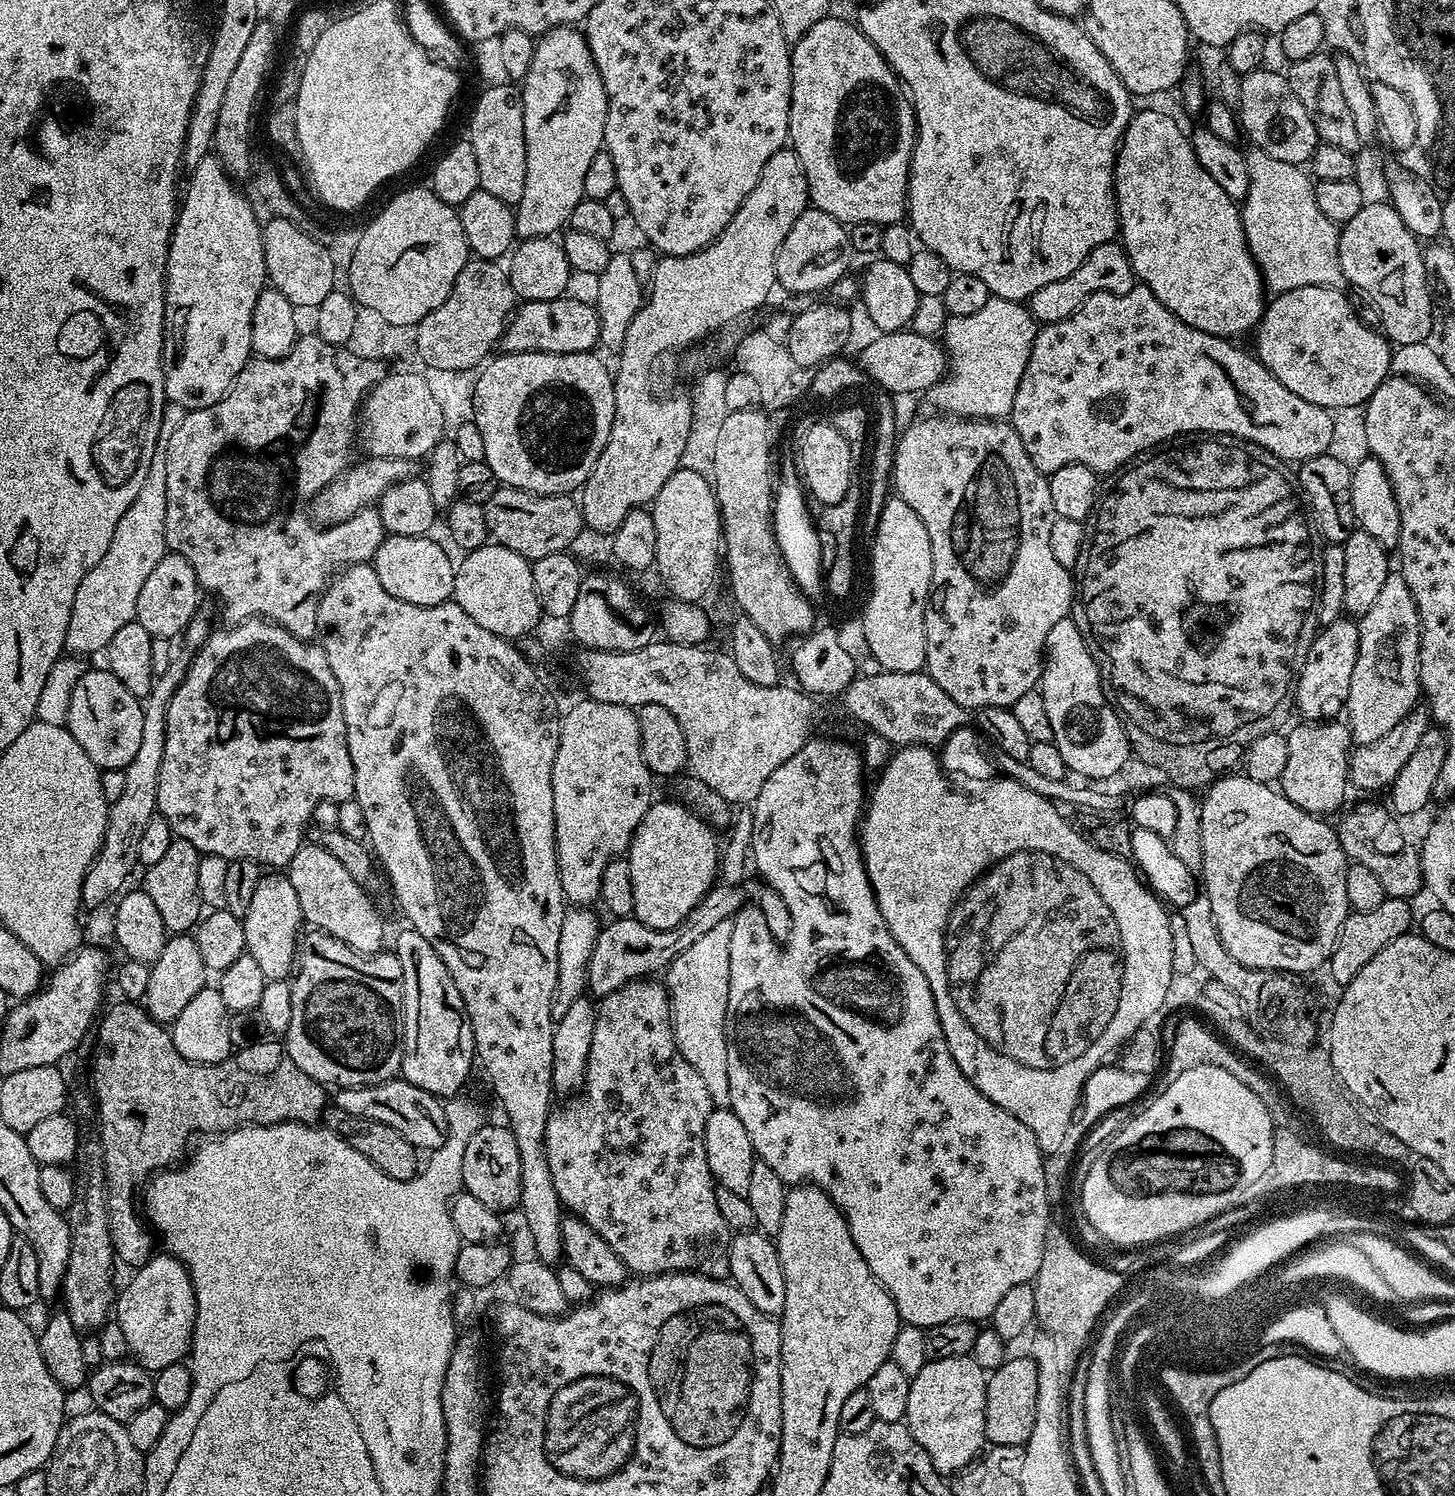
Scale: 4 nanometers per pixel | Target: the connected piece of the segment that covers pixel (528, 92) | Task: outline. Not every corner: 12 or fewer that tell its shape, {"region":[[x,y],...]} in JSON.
{"region":[[583,31],[536,40],[519,93],[520,240],[555,237],[604,148],[608,99]]}

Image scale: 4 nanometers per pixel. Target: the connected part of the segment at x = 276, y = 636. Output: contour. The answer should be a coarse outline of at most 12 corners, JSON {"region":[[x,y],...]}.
{"region":[[213,631],[166,710],[157,813],[287,869],[350,800],[319,643]]}

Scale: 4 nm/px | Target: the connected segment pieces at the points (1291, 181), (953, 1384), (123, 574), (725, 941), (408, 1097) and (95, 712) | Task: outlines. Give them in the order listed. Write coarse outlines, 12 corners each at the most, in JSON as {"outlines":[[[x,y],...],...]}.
{"outlines":[[[1246,155],[1265,285],[1343,289],[1340,233],[1301,165]],[[972,1356],[911,1377],[903,1423],[948,1478],[986,1441],[986,1371]],[[165,403],[146,482],[82,578],[65,649],[103,653],[168,552]],[[731,920],[666,970],[672,1033],[717,1108],[730,1102]],[[403,1078],[336,1088],[354,1118],[394,1126],[417,1150],[441,1148],[437,1097]],[[85,671],[66,727],[97,768],[125,769],[144,709],[112,672]]]}

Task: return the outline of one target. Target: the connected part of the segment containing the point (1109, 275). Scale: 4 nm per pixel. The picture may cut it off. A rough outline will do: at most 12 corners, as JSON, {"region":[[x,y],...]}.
{"region":[[1123,243],[1094,246],[1078,270],[1026,301],[1041,325],[1099,292],[1136,287]]}

